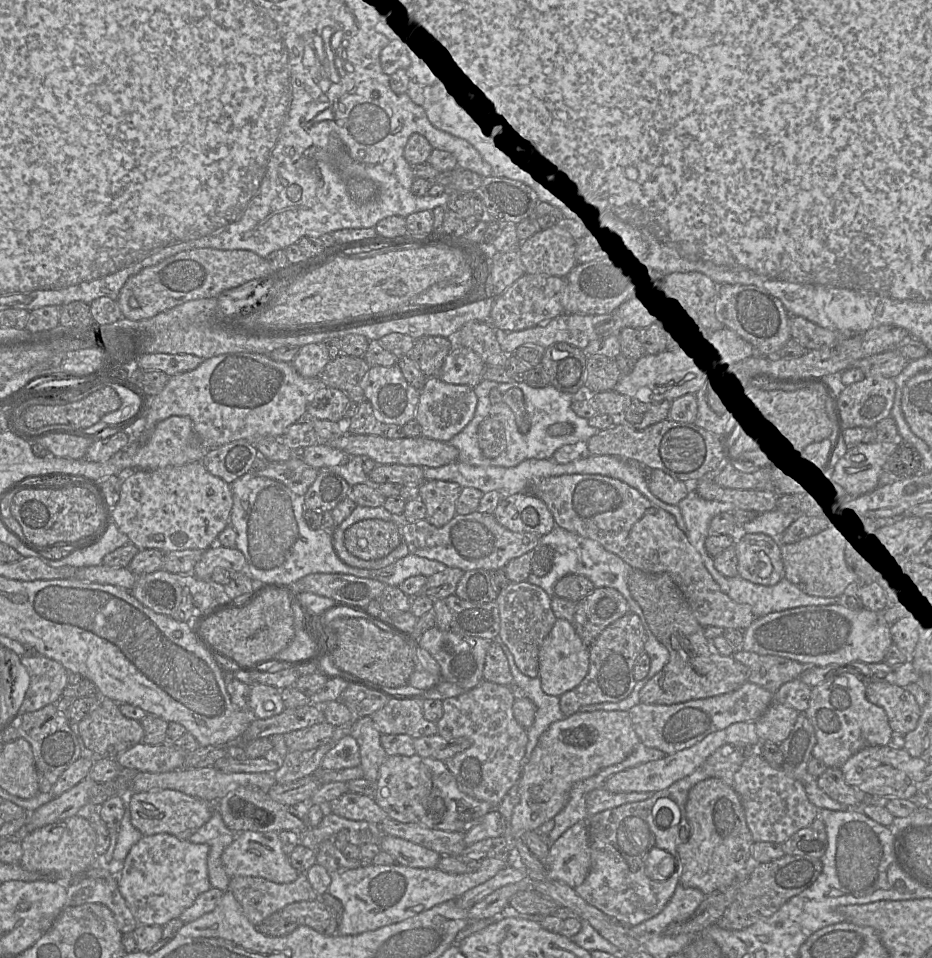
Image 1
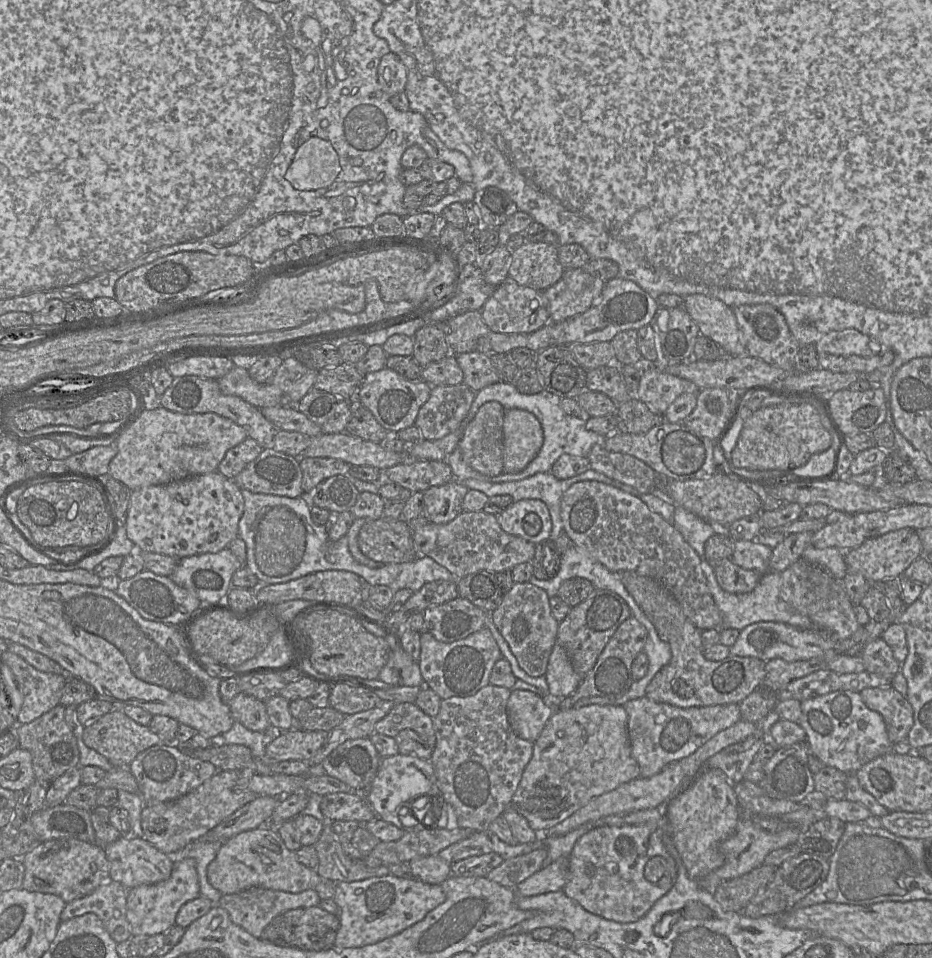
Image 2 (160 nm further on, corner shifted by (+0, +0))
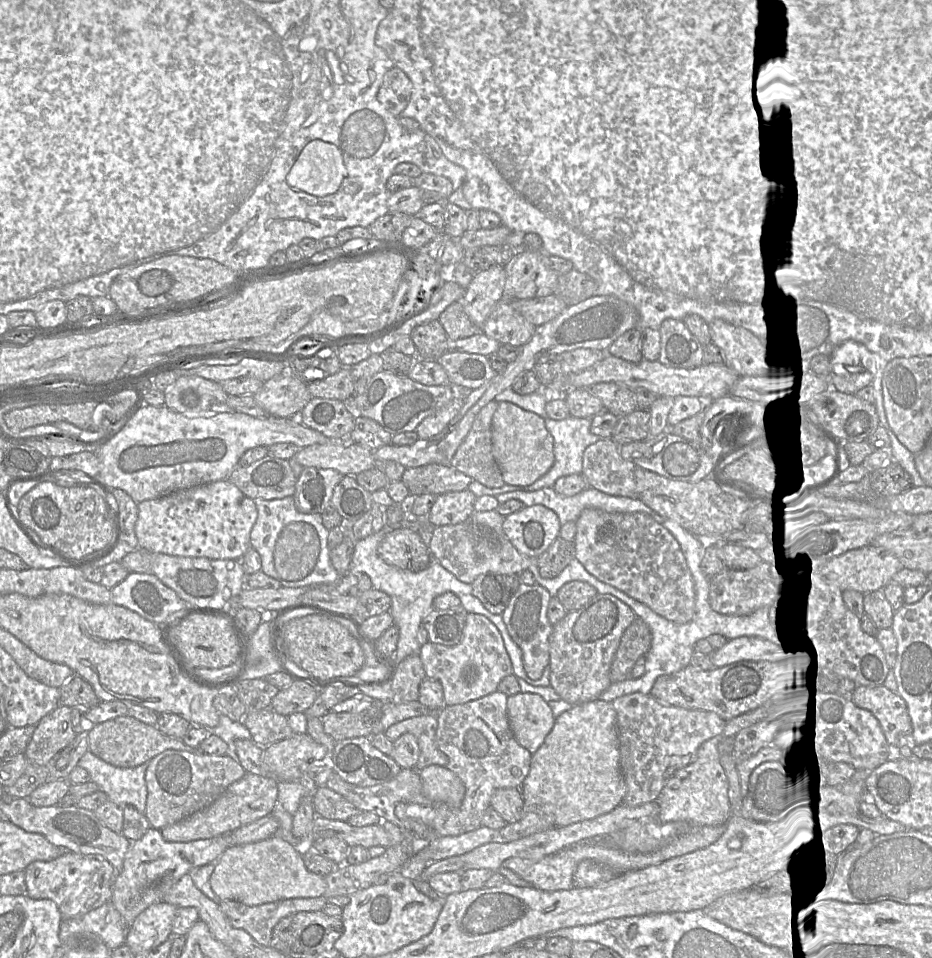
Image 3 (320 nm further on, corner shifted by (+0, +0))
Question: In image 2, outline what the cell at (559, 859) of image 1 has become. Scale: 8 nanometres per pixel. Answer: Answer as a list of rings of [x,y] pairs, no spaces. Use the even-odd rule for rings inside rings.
[[[569,856],[544,865],[515,888],[518,896],[534,896],[563,890],[568,881]]]

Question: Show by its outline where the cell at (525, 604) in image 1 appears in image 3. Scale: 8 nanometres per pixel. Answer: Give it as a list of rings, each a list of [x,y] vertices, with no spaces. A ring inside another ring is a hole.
[[[521,583],[501,615],[511,638],[522,651],[523,666],[531,679],[539,679],[550,662],[549,636],[553,629],[547,616],[550,599],[546,588]]]

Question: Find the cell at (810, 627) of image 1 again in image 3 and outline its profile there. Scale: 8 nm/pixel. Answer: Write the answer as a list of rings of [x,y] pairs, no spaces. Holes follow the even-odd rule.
[[[742,636],[728,640],[724,646],[713,650],[712,662],[715,667],[741,660],[778,659],[778,647],[760,636]]]

